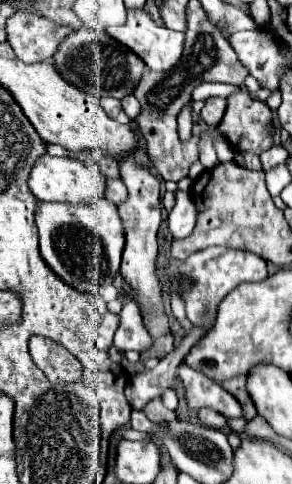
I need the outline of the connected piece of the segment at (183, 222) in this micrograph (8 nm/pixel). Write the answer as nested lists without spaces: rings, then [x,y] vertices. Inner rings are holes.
[[[177,190],[175,196],[177,196],[177,204],[169,212],[167,224],[169,224],[169,232],[171,232],[173,240],[183,240],[193,232],[193,226],[197,220],[197,208],[193,206],[187,192]]]

